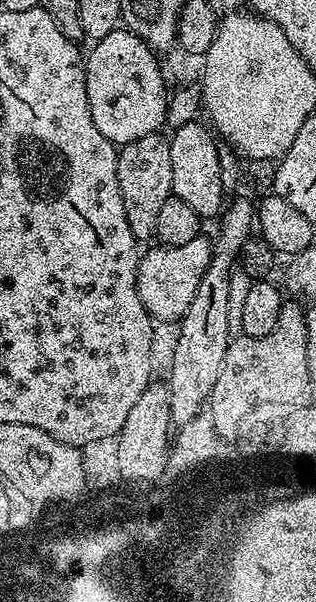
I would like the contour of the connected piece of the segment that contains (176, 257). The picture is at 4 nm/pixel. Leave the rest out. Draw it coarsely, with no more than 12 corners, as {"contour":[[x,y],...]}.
{"contour":[[209,239],[141,253],[146,315],[181,321],[210,265]]}

